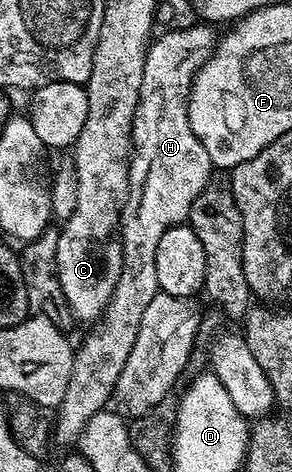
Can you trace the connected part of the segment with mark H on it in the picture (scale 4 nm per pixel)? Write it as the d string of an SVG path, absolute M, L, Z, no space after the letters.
M197 25L166 31L153 38L148 46L132 127L135 150L142 150L149 159L148 187L145 187L143 202L137 204L138 217L133 225L119 226L121 276L114 286L113 295L104 314L95 321L93 331L85 337L84 344L75 348L70 385L66 385L66 397L62 397L55 412L56 419L54 415L57 444L75 444L84 431L86 421L109 406L116 382L138 337L142 313L161 292L156 264L158 241L162 241L162 233L166 233L166 229L181 226L187 220L194 201L213 178L210 153L206 153L202 141L194 137L188 116L188 98L196 70L208 60L218 42L217 32L211 30L215 31L211 26Z

